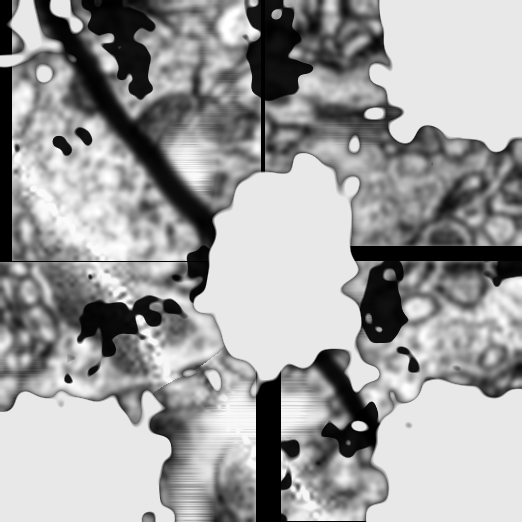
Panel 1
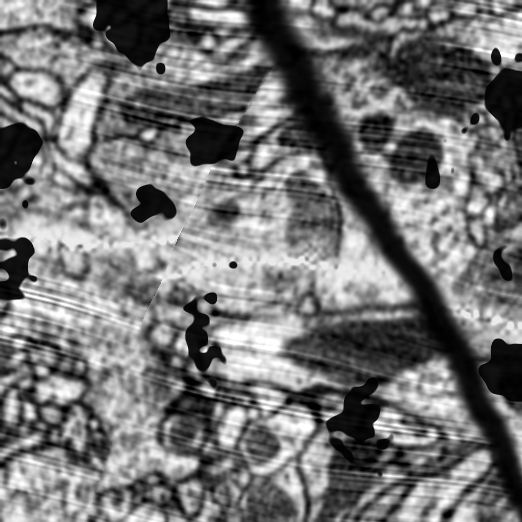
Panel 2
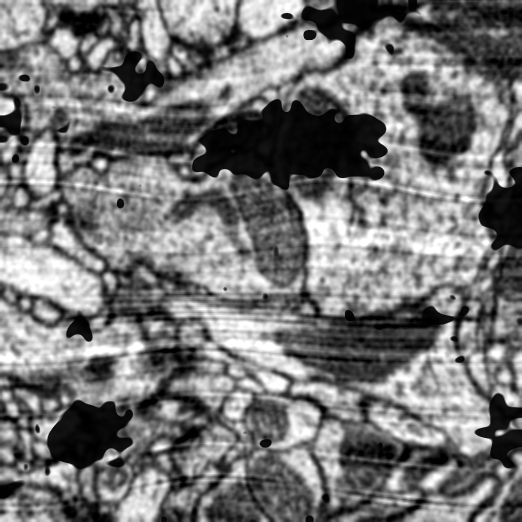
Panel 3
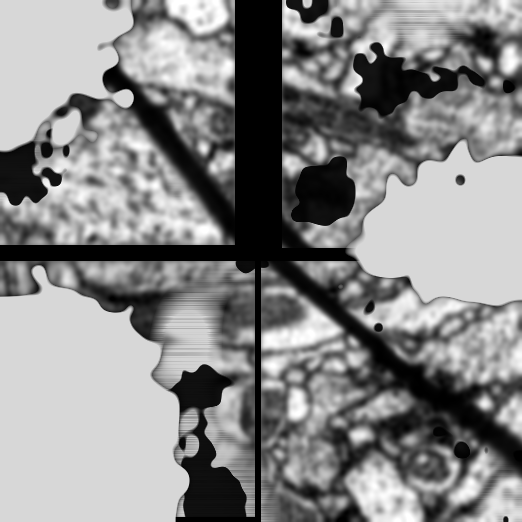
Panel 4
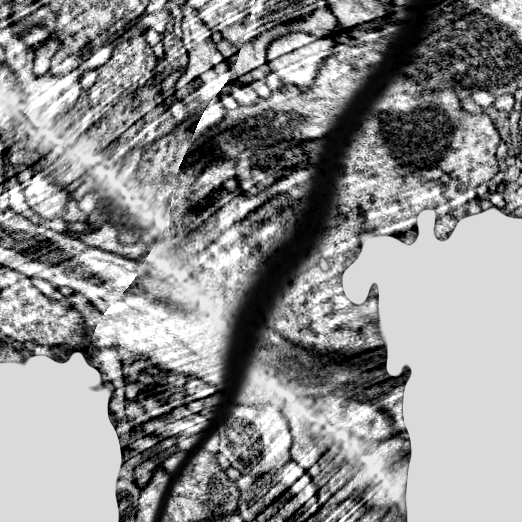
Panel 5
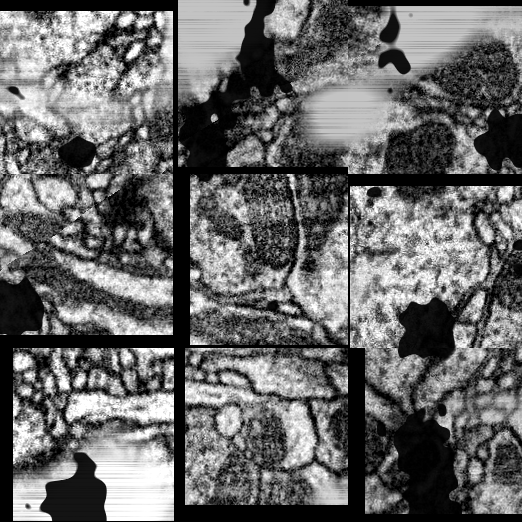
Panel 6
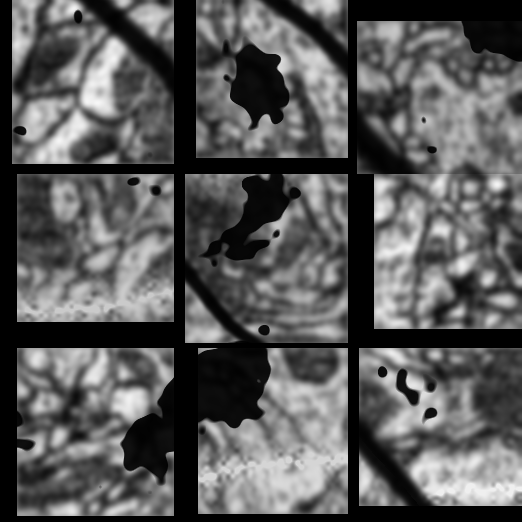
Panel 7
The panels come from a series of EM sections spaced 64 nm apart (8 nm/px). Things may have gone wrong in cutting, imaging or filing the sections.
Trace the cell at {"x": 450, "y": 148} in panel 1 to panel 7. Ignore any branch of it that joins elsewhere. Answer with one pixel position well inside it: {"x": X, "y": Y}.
{"x": 130, "y": 400}

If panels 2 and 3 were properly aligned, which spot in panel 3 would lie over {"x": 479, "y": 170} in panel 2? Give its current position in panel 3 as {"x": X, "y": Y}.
{"x": 504, "y": 148}

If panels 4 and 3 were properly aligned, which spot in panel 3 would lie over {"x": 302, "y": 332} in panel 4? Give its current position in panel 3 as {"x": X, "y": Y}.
{"x": 245, "y": 346}

